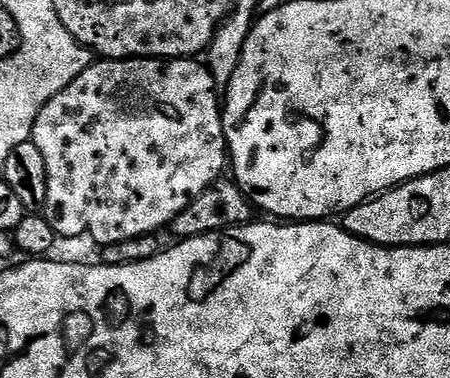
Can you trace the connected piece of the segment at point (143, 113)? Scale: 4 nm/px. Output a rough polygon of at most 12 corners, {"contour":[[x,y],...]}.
{"contour":[[96,59],[42,107],[42,215],[103,247],[229,160],[196,59]]}

